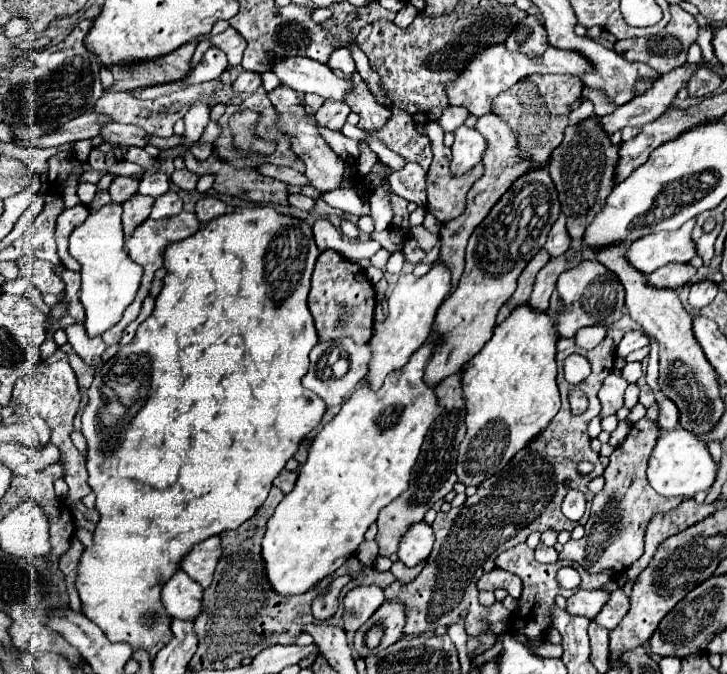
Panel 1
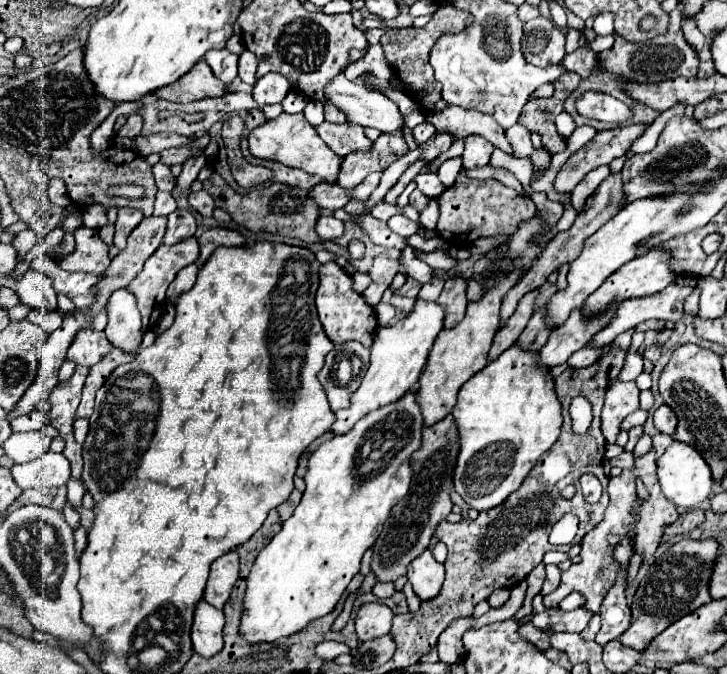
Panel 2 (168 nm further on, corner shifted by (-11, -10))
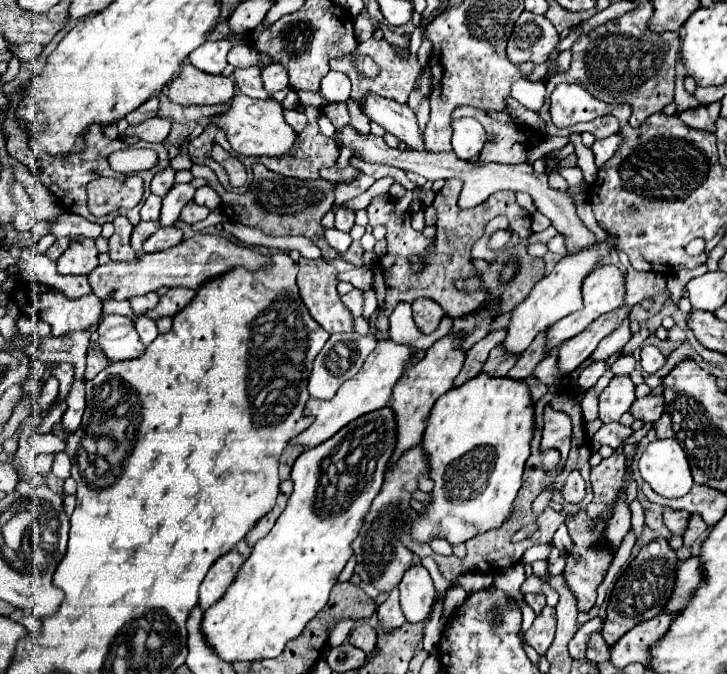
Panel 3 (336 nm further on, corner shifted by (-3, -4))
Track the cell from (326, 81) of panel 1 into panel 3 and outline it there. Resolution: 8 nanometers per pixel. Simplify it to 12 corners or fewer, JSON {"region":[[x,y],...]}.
{"region":[[374,92],[360,98],[360,112],[414,150],[422,132],[408,104]]}

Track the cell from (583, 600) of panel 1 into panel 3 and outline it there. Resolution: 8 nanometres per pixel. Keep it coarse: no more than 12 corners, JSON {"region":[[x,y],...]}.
{"region":[[544,606],[526,642],[546,654],[556,634],[556,608]]}

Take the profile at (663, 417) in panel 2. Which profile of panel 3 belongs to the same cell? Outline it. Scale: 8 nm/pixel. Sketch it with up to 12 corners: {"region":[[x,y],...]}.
{"region":[[638,398],[630,412],[654,424],[664,414],[664,398]]}

